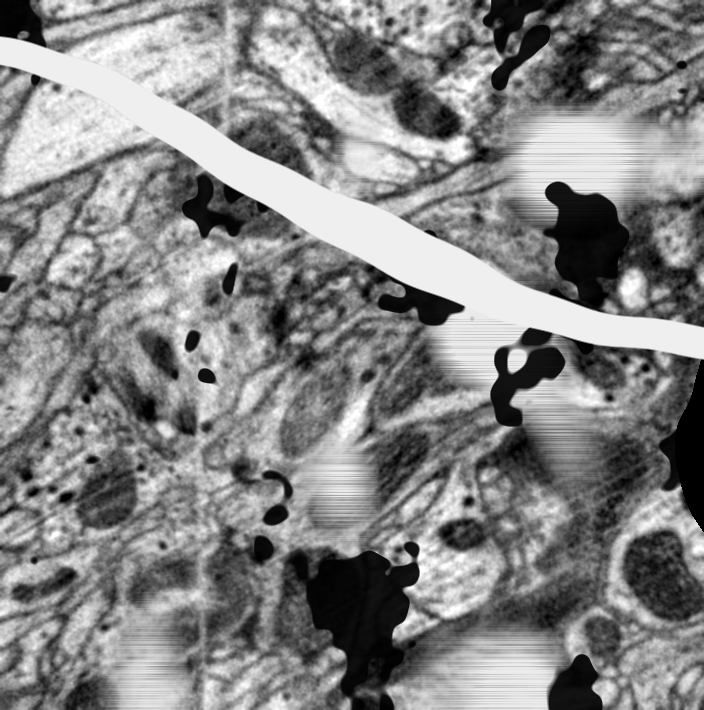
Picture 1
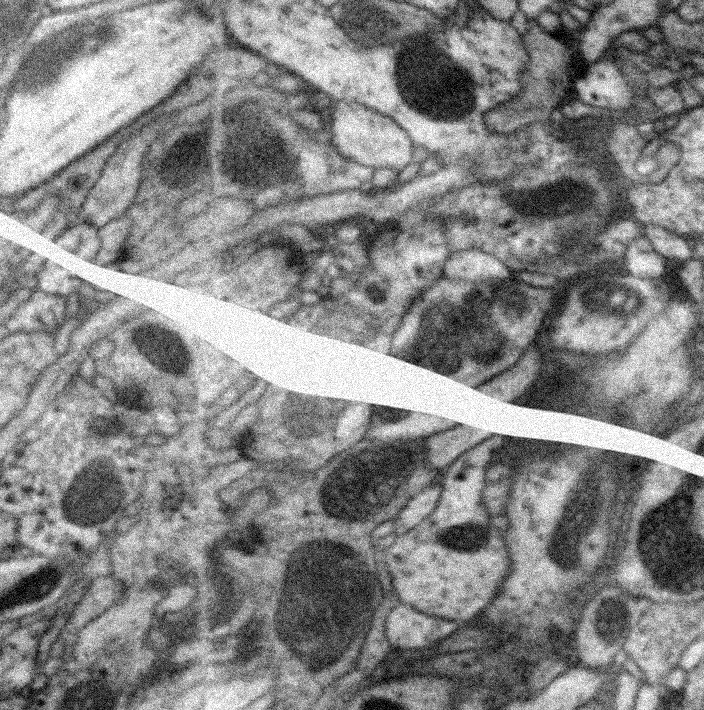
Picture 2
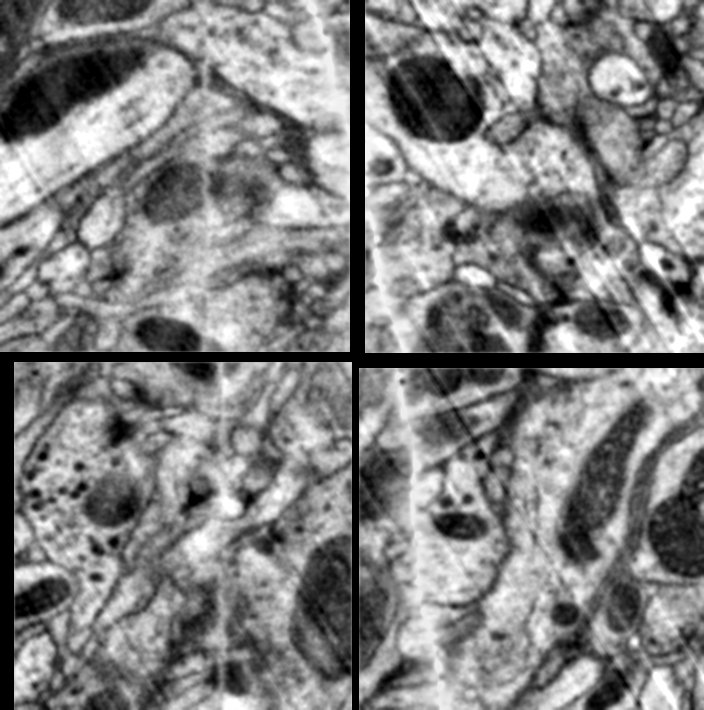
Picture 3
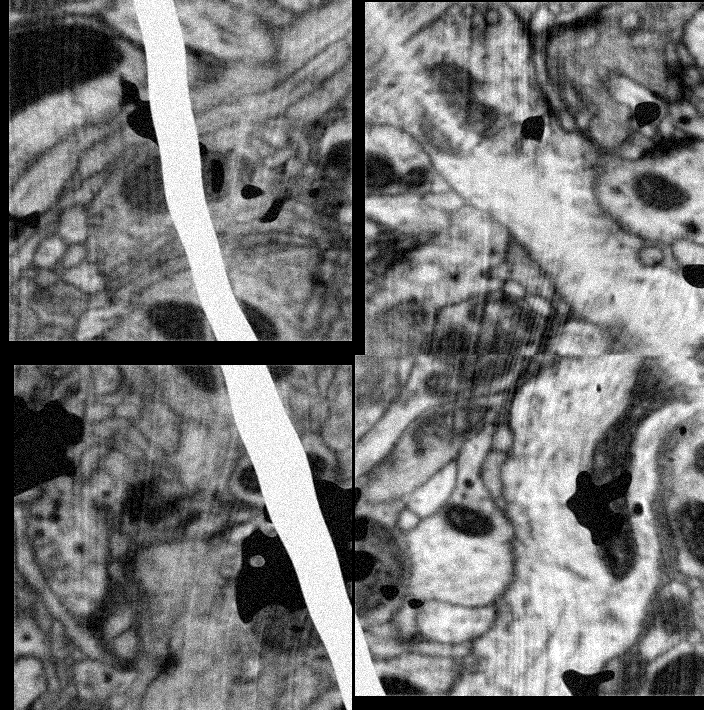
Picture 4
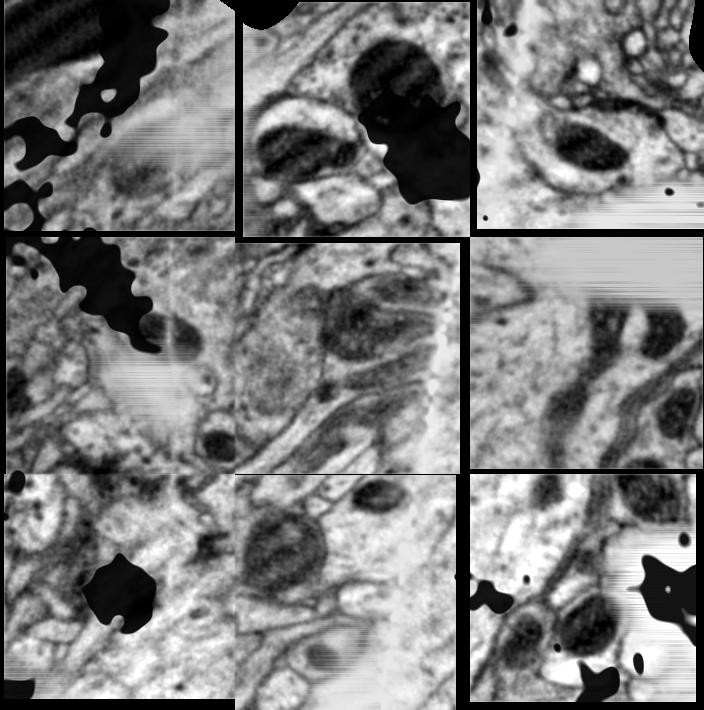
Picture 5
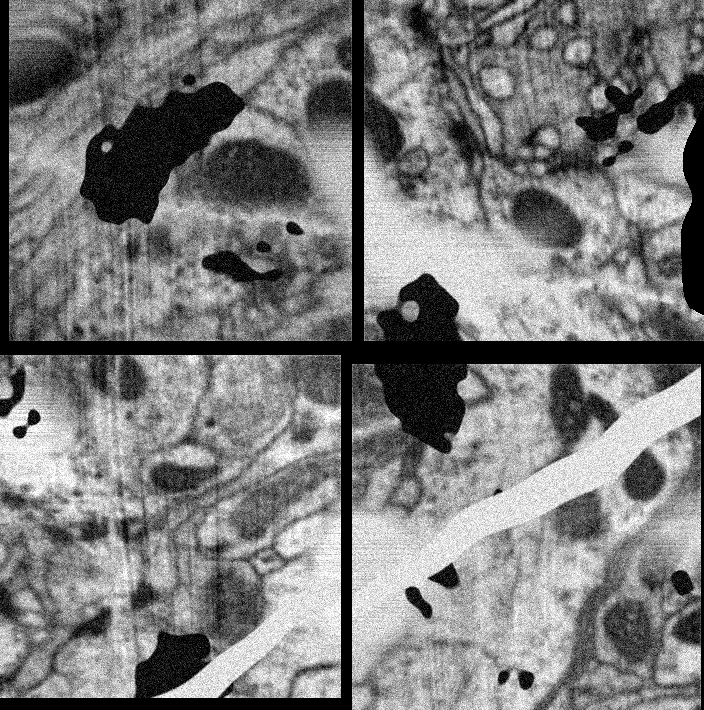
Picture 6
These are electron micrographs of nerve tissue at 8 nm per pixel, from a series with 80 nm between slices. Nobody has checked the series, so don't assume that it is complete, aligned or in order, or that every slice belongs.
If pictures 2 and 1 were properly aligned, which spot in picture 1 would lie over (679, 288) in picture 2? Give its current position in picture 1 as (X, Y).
(653, 363)

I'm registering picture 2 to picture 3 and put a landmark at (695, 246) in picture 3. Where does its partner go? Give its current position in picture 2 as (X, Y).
(697, 223)

